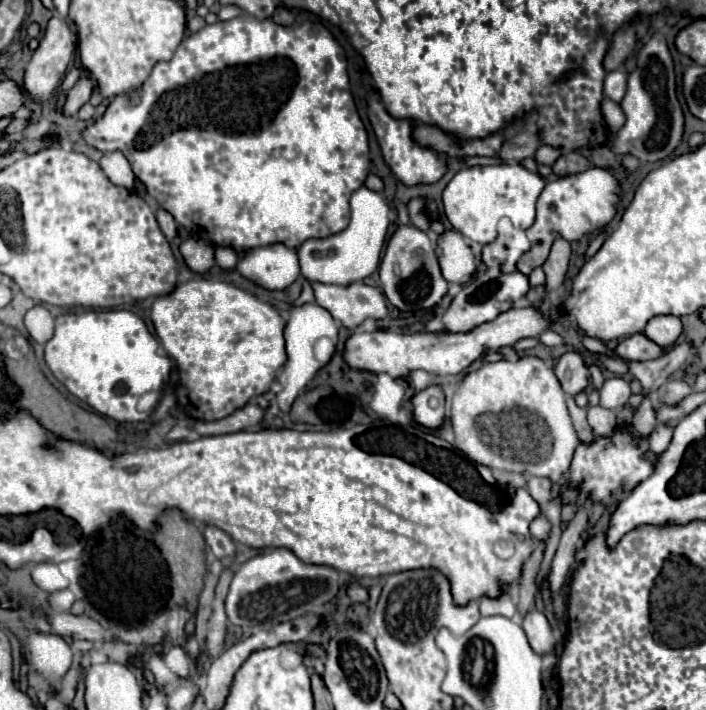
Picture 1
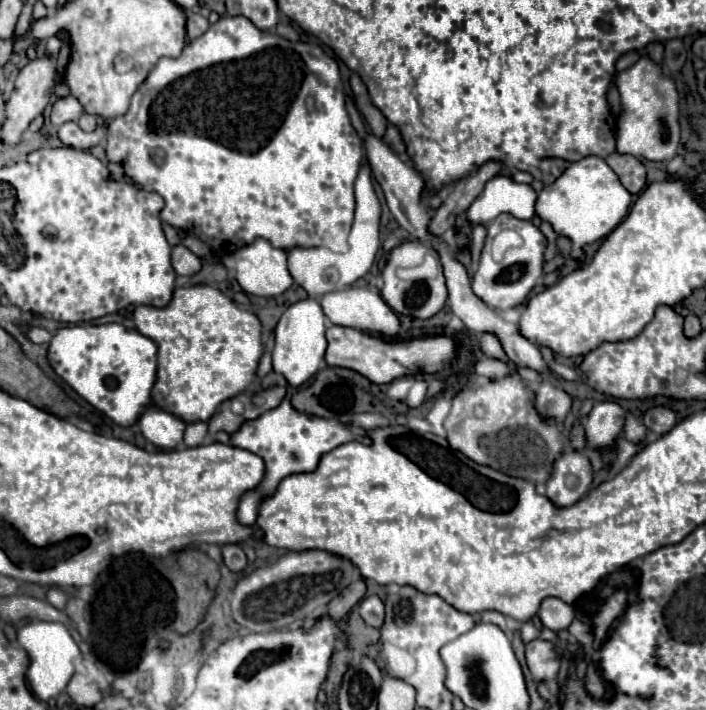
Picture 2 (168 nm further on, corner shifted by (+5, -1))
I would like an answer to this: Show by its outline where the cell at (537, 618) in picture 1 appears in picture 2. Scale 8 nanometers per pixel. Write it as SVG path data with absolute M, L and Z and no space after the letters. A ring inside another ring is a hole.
M535 639L525 647L527 667L537 683L553 683L559 673L559 659L553 643Z

